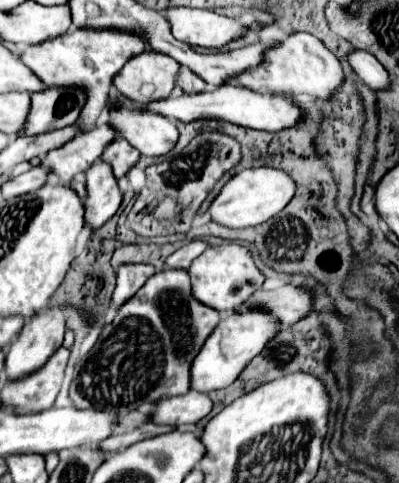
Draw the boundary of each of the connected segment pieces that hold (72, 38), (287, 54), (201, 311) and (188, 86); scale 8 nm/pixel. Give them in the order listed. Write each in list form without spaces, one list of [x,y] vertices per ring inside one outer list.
[[[78,28],[74,32],[66,32],[64,36],[56,36],[52,40],[44,40],[40,44],[28,46],[28,48],[20,50],[18,56],[48,88],[74,86],[86,94],[84,108],[76,120],[76,126],[84,132],[98,120],[98,116],[106,108],[114,74],[132,56],[138,56],[146,48],[148,48],[148,44],[146,44],[144,36],[136,34],[136,32],[116,30],[116,28],[104,28],[104,30]]]
[[[294,34],[276,48],[264,52],[264,62],[258,68],[242,72],[236,80],[228,80],[230,84],[240,84],[250,90],[268,88],[272,92],[292,92],[292,94],[308,94],[316,100],[330,100],[340,90],[344,82],[344,70],[338,58],[314,36],[310,34]]]
[[[182,268],[154,274],[136,298],[120,306],[114,322],[106,324],[94,348],[76,364],[78,376],[68,390],[80,408],[114,410],[118,414],[136,410],[140,404],[180,396],[190,390],[190,366],[204,340],[220,322],[220,312],[200,304],[190,292],[190,276]]]
[[[180,68],[180,74],[178,74],[178,86],[184,90],[184,92],[200,92],[206,88],[204,80],[200,80],[196,74],[192,74],[192,70],[188,68]]]

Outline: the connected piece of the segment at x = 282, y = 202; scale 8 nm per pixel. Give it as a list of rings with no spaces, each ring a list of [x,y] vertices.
[[[260,166],[260,168],[248,168],[232,176],[222,192],[214,198],[212,206],[208,208],[208,214],[212,216],[214,222],[228,226],[228,228],[250,228],[258,226],[272,216],[276,216],[294,196],[296,184],[288,172],[280,168],[270,168],[270,166]]]

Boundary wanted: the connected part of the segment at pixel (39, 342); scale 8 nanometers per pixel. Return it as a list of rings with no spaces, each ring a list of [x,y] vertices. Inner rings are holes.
[[[46,308],[40,316],[32,316],[32,320],[28,320],[20,330],[20,336],[16,336],[16,340],[12,342],[12,348],[8,348],[6,378],[16,380],[42,368],[50,358],[50,354],[54,354],[56,348],[62,346],[64,330],[66,330],[66,320],[64,320],[62,308]]]

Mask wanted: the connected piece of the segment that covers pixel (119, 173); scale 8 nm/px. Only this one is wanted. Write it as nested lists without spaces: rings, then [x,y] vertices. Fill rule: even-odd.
[[[112,140],[112,144],[105,149],[102,160],[112,164],[114,176],[119,179],[130,170],[132,164],[136,164],[136,160],[132,160],[132,158],[138,158],[138,156],[140,156],[140,152],[130,148],[130,144],[126,140]]]

